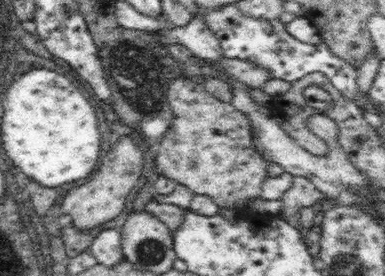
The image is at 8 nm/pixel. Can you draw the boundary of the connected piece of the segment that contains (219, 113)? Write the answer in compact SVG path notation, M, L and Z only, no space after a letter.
M180 77L170 82L167 100L173 113L169 128L160 137L158 156L155 158L156 171L160 175L173 179L178 184L190 188L195 195L207 195L219 208L236 209L244 213L244 205L252 199L261 197L262 186L268 177L268 165L260 153L255 151L250 120L236 109L231 102L225 103L206 92L204 85Z

